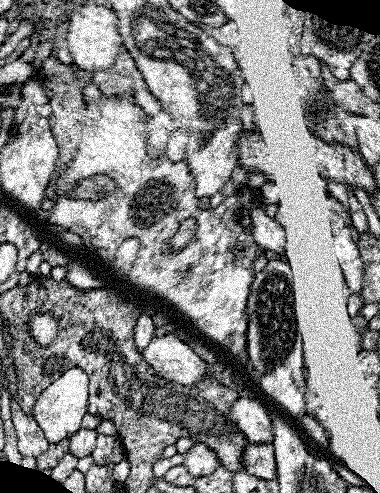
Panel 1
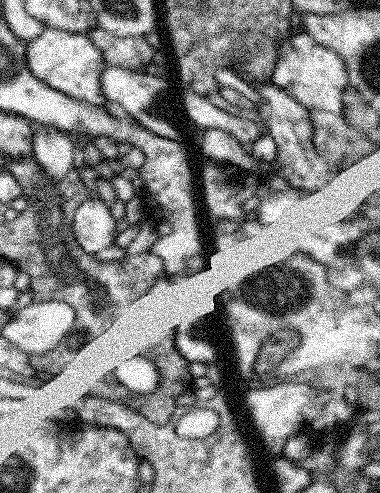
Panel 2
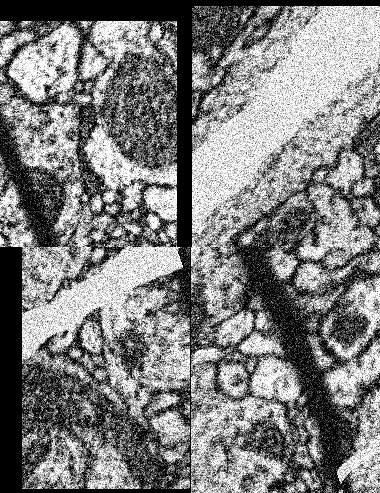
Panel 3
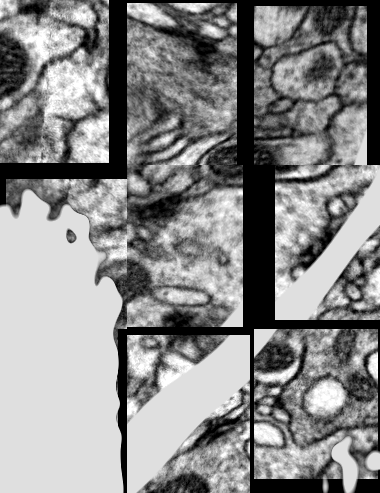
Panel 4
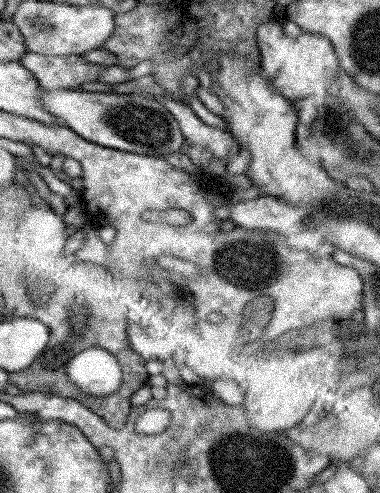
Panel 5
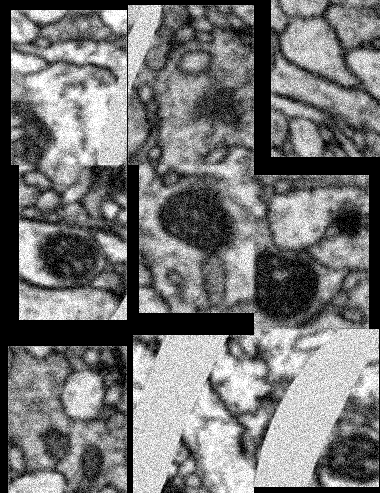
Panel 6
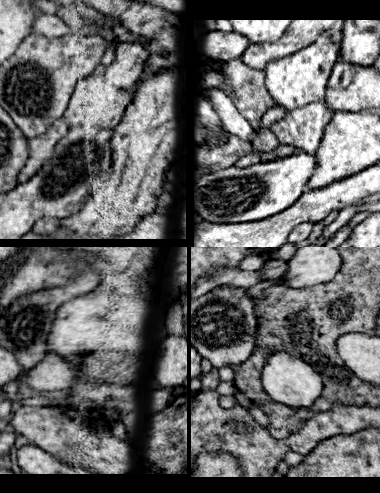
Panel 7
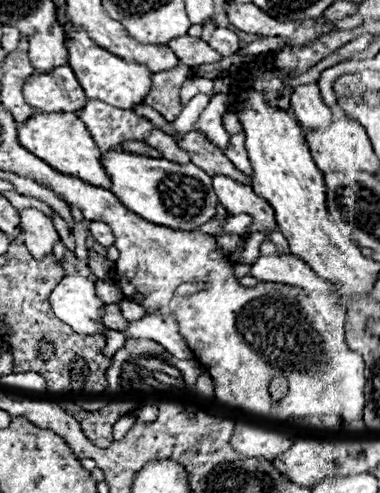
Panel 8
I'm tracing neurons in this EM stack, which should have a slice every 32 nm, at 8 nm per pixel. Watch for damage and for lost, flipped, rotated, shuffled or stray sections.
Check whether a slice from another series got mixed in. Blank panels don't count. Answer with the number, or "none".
3

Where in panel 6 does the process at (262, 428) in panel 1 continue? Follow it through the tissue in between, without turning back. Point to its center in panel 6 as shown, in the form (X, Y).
(306, 140)

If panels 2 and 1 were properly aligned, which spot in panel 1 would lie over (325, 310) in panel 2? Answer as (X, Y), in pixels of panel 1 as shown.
(143, 162)

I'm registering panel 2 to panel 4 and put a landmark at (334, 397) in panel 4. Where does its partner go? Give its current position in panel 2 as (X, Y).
(128, 372)

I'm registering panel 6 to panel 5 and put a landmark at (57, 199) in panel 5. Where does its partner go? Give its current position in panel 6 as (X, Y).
(93, 356)

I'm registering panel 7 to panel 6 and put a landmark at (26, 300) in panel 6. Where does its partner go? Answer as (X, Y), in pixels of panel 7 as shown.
(273, 227)

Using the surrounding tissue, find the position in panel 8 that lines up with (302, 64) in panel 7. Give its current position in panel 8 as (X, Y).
(107, 64)

